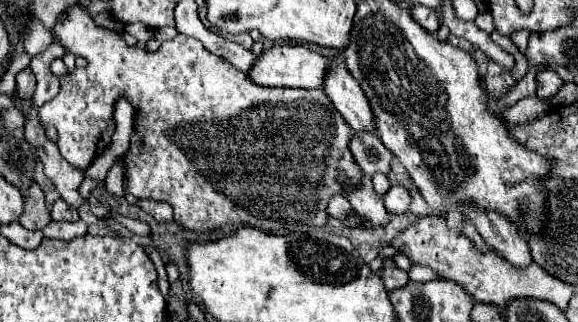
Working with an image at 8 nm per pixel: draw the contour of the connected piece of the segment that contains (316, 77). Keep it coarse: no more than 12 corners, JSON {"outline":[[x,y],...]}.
{"outline":[[277,45],[249,71],[259,85],[319,89],[331,61]]}

